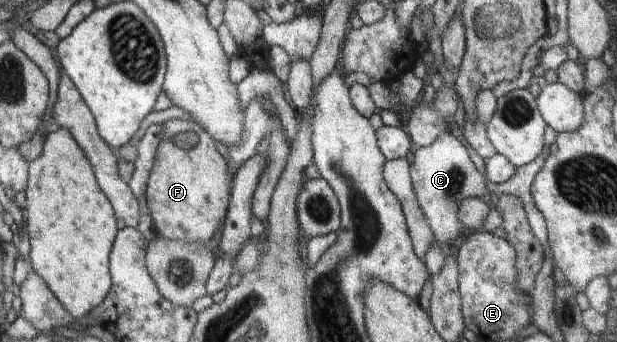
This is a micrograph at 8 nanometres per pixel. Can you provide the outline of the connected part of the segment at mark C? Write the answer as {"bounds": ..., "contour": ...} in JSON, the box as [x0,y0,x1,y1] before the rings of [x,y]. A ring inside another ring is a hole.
{"bounds":[409,132,490,252],"contour":[[[451,132],[440,134],[432,145],[415,147],[413,154],[414,162],[409,163],[409,174],[420,211],[434,236],[431,245],[448,252],[454,249],[452,241],[462,231],[463,223],[457,216],[461,202],[466,198],[490,198],[490,192],[468,151]]]}

